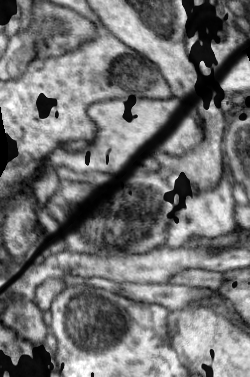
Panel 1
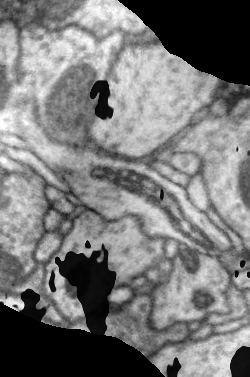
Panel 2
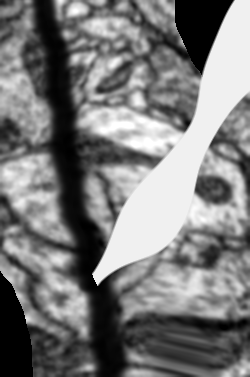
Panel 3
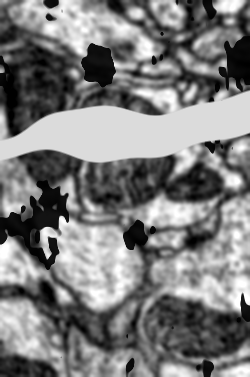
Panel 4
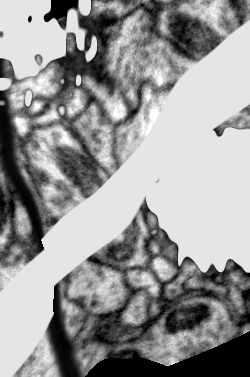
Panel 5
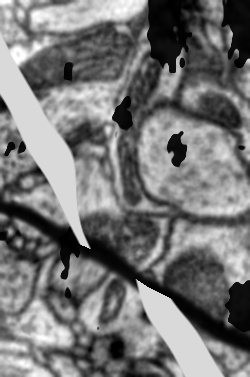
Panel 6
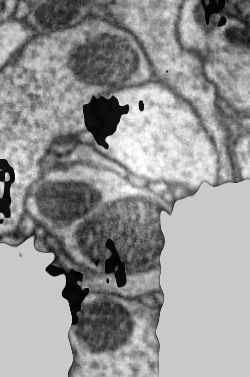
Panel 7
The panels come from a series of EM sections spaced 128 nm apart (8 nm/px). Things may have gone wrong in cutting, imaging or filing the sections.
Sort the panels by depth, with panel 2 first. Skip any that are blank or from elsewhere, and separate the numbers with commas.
2, 3, 6, 4, 7, 1, 5

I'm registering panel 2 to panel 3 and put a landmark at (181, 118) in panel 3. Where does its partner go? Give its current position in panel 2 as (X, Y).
(127, 304)

